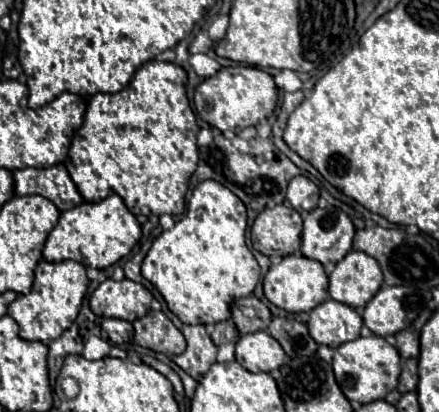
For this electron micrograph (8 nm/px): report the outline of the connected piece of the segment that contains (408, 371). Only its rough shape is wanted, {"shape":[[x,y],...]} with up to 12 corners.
{"shape":[[417,359],[403,361],[399,391],[417,389]]}

